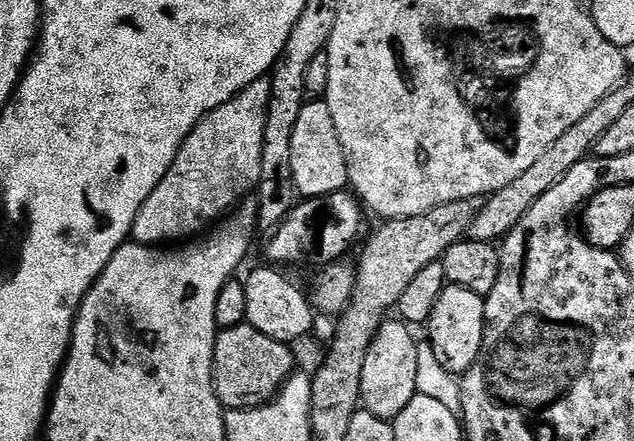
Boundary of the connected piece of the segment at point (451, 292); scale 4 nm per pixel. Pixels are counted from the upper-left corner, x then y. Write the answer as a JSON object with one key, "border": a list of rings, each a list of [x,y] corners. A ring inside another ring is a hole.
{"border":[[[447,285],[437,296],[437,304],[433,304],[433,312],[425,324],[426,337],[433,346],[434,355],[442,368],[454,376],[466,374],[469,368],[479,359],[479,353],[485,340],[485,308],[484,295],[469,292],[469,288]]]}

